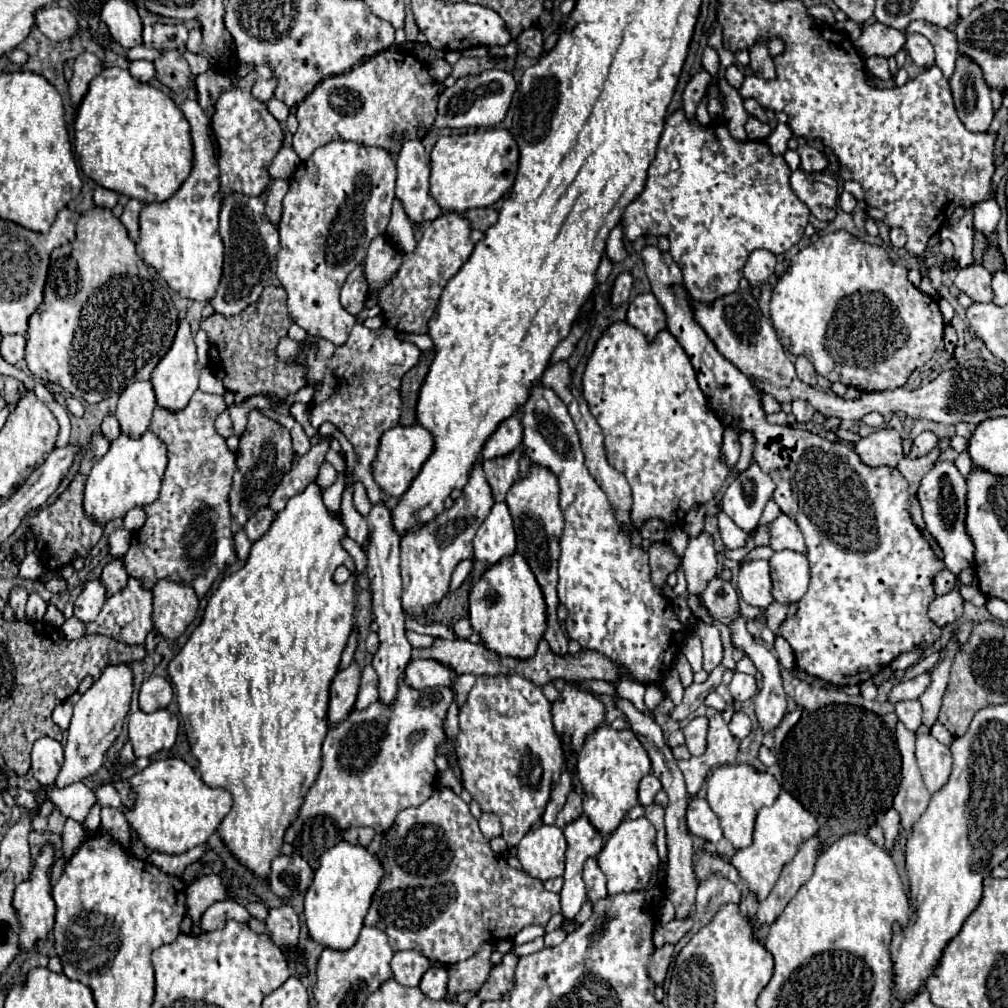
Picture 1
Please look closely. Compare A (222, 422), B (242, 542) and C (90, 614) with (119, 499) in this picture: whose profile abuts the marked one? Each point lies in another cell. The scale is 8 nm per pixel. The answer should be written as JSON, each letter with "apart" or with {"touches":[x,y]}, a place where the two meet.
{"A":"apart","B":"apart","C":"apart"}

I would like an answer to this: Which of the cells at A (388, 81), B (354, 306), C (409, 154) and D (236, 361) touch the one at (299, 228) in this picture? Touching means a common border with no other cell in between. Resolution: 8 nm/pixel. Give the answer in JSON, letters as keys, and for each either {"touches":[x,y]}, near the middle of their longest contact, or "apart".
{"A":{"touches":[350,141]},"B":{"touches":[340,290]},"C":{"touches":[396,176]},"D":{"touches":[285,302]}}

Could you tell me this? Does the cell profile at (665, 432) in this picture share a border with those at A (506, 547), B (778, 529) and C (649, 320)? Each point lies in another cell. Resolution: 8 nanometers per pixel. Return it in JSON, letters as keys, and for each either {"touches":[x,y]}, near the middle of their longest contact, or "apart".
{"A":"apart","B":"apart","C":{"touches":[643,333]}}

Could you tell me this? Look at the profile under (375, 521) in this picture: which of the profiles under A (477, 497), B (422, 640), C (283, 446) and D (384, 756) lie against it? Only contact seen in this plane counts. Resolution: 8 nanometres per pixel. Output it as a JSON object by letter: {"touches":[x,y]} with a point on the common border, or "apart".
{"A":{"touches":[400,578]},"B":{"touches":[408,640]},"C":"apart","D":{"touches":[396,692]}}

